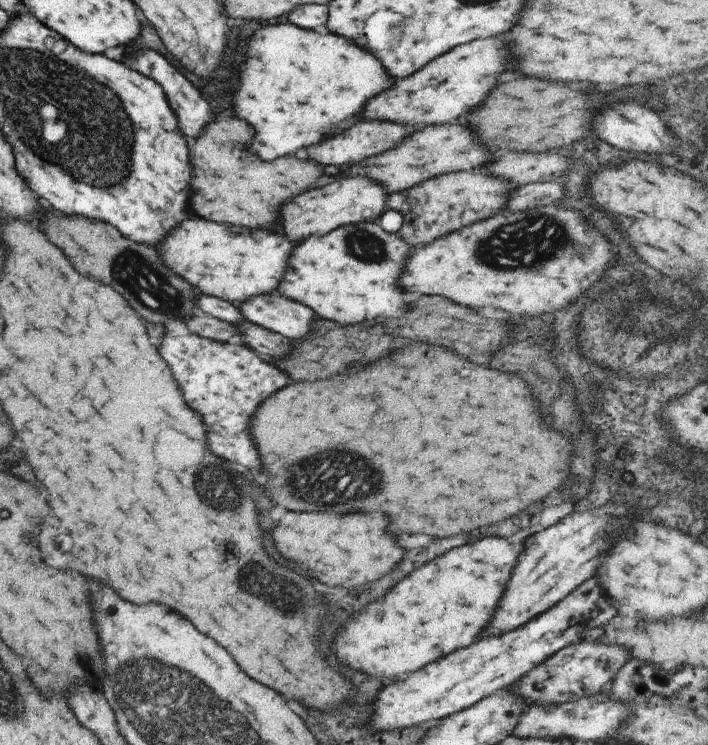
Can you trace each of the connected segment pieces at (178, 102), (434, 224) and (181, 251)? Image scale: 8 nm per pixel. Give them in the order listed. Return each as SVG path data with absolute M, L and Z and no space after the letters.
M128 49L125 51L122 60L130 69L151 78L151 80L154 80L161 87L166 102L169 104L169 108L171 108L173 114L177 116L177 126L179 126L179 130L183 132L183 136L195 138L197 132L211 120L211 116L216 115L216 112L211 110L211 106L207 106L207 102L201 98L201 94L185 80L185 76L179 74L165 58L161 58L159 52L145 49L136 51Z
M486 170L451 172L419 182L403 192L389 193L384 211L395 210L403 217L396 234L411 250L431 244L433 240L447 236L469 224L481 222L503 211L505 202L517 187Z
M185 218L155 246L165 268L197 288L201 294L219 298L235 306L253 298L275 292L283 278L287 258L297 244L282 232L247 230L205 222L201 218Z

